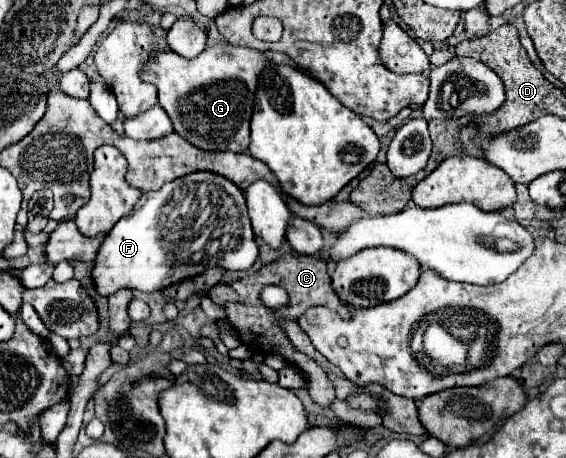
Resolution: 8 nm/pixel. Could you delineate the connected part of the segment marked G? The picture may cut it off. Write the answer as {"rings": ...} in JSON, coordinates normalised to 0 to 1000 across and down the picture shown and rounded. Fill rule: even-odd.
{"rings":[[[406,96],[364,105],[339,131],[276,100],[272,122],[247,157],[247,170],[279,192],[279,227],[297,245],[307,288],[325,306],[353,328],[435,332],[452,179],[473,135],[477,131],[452,109]]]}

